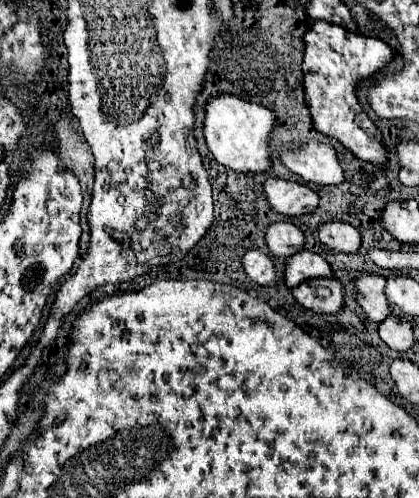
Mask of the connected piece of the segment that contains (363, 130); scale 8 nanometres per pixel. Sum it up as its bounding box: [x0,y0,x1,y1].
[303,20,391,164]

